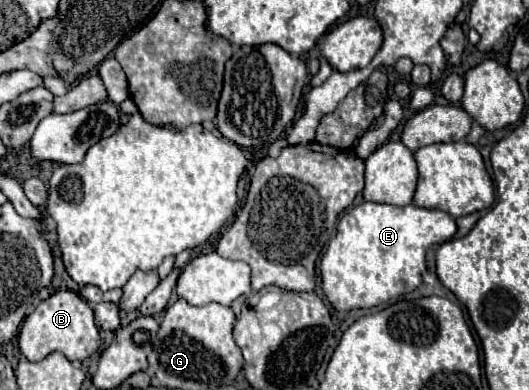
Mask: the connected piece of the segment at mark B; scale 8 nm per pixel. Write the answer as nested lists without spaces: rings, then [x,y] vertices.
[[[57,290],[47,300],[41,300],[37,308],[23,320],[17,346],[29,362],[39,362],[51,352],[63,352],[71,362],[85,360],[101,348],[101,336],[93,320],[93,308],[77,292]]]

